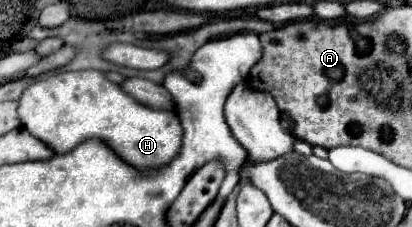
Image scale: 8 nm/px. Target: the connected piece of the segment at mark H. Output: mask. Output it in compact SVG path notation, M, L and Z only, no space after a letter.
M97 70L59 72L41 80L35 80L23 90L17 108L21 124L45 144L51 144L53 152L63 154L89 138L105 140L117 156L139 170L159 168L169 164L181 148L179 118L171 110L151 110L135 102L129 94Z

